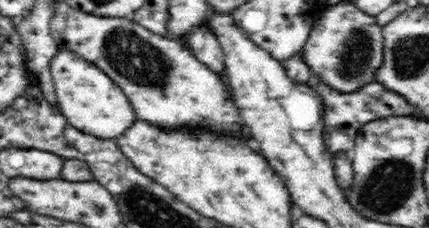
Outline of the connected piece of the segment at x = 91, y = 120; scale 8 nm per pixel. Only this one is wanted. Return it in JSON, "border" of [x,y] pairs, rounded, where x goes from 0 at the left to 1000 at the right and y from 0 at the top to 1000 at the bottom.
{"border":[[[156,211],[140,215],[119,268],[119,316],[138,412],[147,509],[179,561],[217,579],[235,605],[277,605],[296,561],[315,544],[315,491],[296,439],[282,377],[268,368],[245,311],[217,281],[217,268],[184,246],[184,232]]]}

